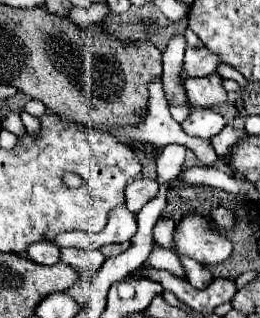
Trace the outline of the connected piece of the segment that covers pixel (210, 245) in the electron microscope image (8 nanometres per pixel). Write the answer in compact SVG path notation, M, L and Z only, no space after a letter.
M188 215L174 229L176 253L188 255L202 265L222 263L232 253L232 243L218 235L200 215Z

